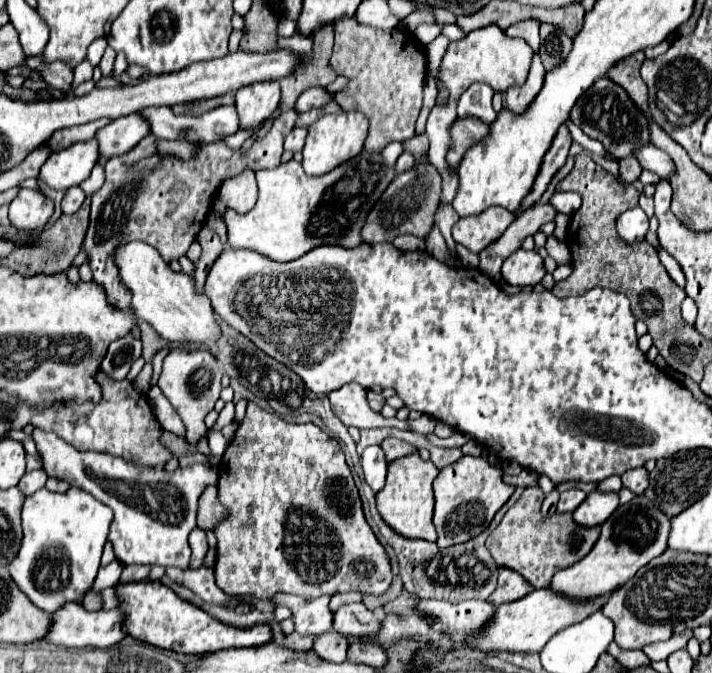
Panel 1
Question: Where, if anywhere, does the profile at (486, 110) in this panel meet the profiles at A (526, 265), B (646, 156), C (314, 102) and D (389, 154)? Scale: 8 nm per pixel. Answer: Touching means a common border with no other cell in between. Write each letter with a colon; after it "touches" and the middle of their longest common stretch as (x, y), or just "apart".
A: apart
B: apart
C: apart
D: apart

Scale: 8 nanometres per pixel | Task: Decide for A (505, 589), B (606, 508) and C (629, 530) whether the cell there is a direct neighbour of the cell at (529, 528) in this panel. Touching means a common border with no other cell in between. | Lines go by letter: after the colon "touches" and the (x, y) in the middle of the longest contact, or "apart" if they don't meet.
A: touches (519, 574)
B: touches (581, 525)
C: touches (578, 560)

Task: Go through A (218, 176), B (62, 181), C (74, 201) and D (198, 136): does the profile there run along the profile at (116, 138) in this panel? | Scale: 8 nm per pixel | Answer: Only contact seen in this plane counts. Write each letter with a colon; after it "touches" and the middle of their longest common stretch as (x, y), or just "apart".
A: touches (129, 150)
B: touches (98, 146)
C: apart
D: touches (146, 120)

